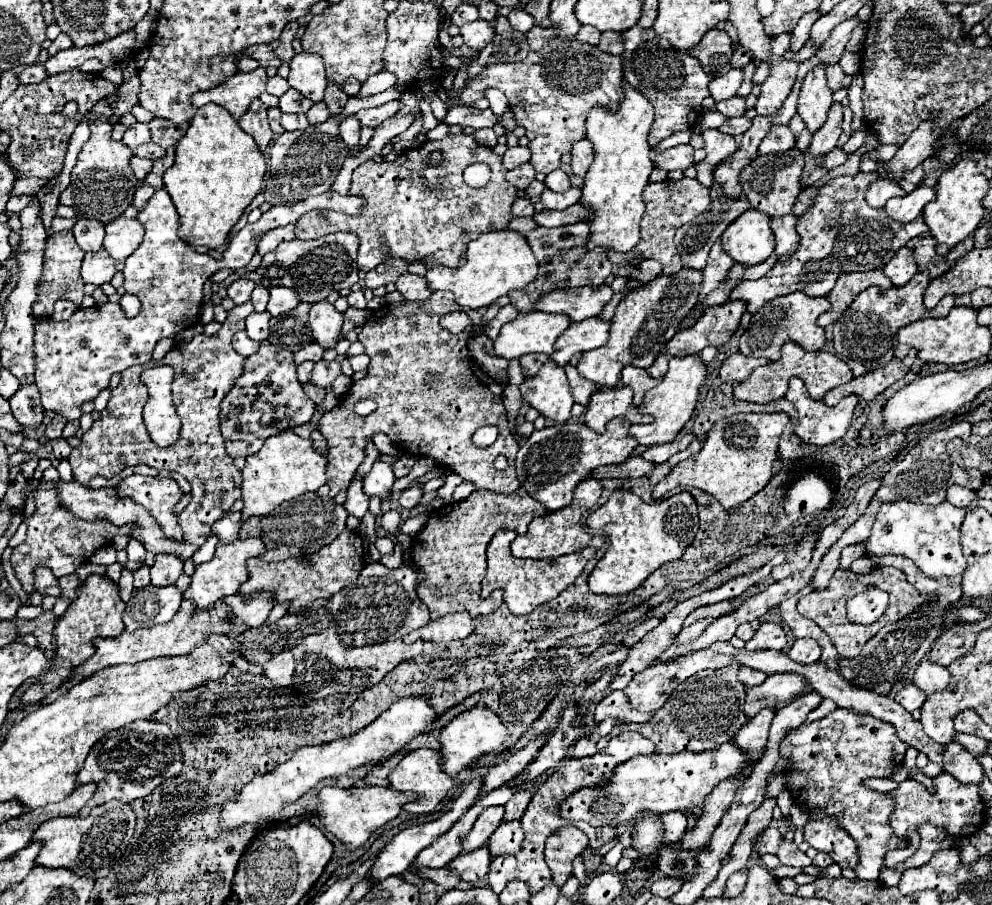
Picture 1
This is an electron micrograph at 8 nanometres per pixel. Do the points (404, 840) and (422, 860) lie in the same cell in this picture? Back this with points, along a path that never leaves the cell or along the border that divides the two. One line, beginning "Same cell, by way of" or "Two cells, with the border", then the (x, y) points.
Two cells, with the border (415, 863), (416, 856), (426, 846), (432, 844), (442, 834), (448, 833), (448, 830), (468, 811)

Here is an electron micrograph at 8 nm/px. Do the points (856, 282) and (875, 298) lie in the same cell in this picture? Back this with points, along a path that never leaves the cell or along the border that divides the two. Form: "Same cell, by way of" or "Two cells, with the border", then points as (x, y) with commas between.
Two cells, with the border (833, 325), (864, 290), (872, 286), (877, 286), (884, 290), (893, 287)

